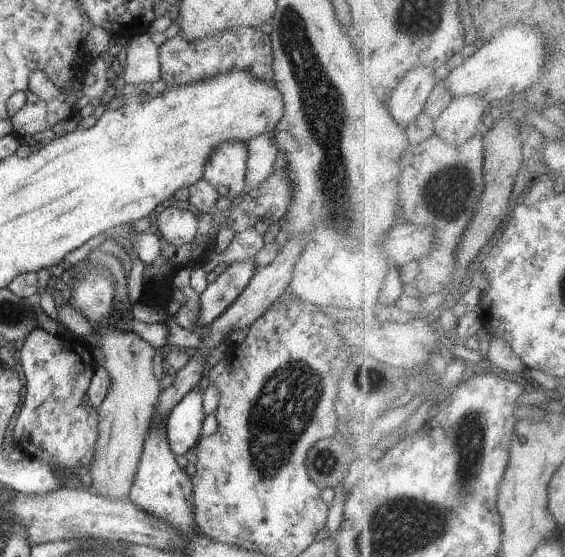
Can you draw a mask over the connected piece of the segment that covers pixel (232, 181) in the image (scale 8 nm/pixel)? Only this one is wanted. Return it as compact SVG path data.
M224 141L210 154L202 178L233 203L244 192L247 159L245 143Z

